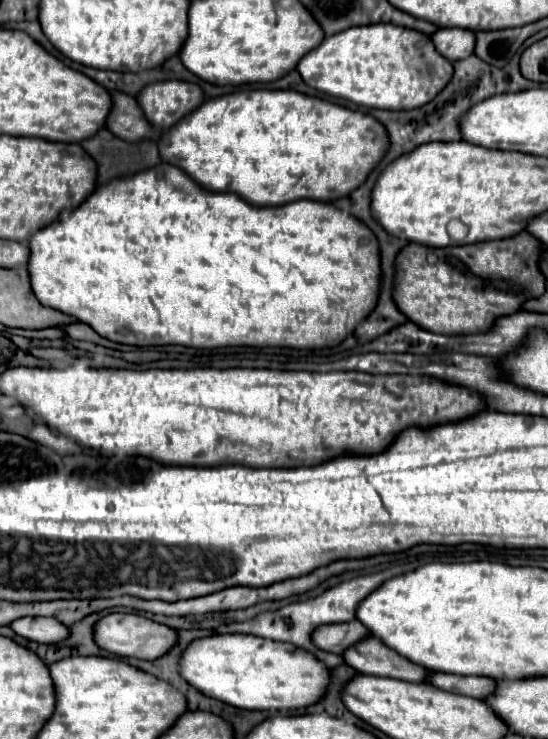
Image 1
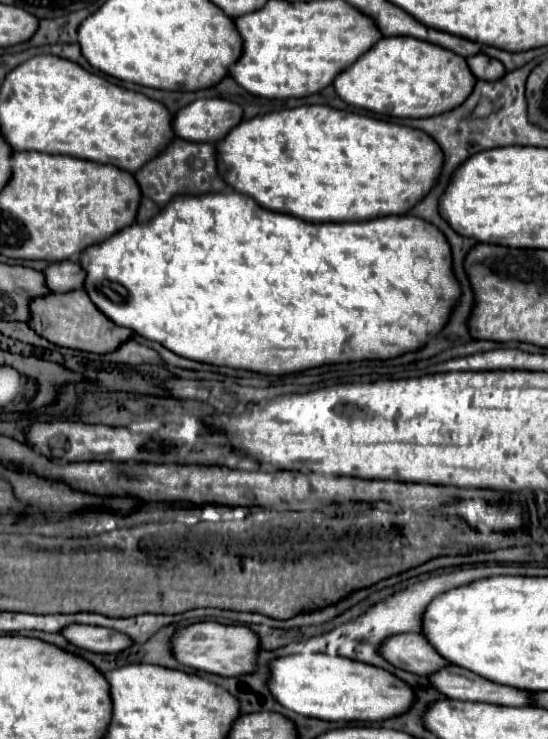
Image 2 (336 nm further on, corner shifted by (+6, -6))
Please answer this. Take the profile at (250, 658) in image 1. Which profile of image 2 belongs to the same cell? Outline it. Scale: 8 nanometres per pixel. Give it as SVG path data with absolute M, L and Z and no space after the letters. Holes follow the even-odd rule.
M292 654L272 660L270 670L272 696L284 708L310 718L332 722L382 722L408 712L416 700L414 688L398 676L364 662L352 662L350 658L326 654Z

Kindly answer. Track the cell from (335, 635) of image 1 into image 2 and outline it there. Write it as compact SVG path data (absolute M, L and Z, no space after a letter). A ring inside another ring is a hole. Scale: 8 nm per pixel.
M398 634L388 638L382 648L382 656L394 664L396 668L426 676L434 674L436 670L448 666L450 662L444 662L428 642L424 642L422 634Z

